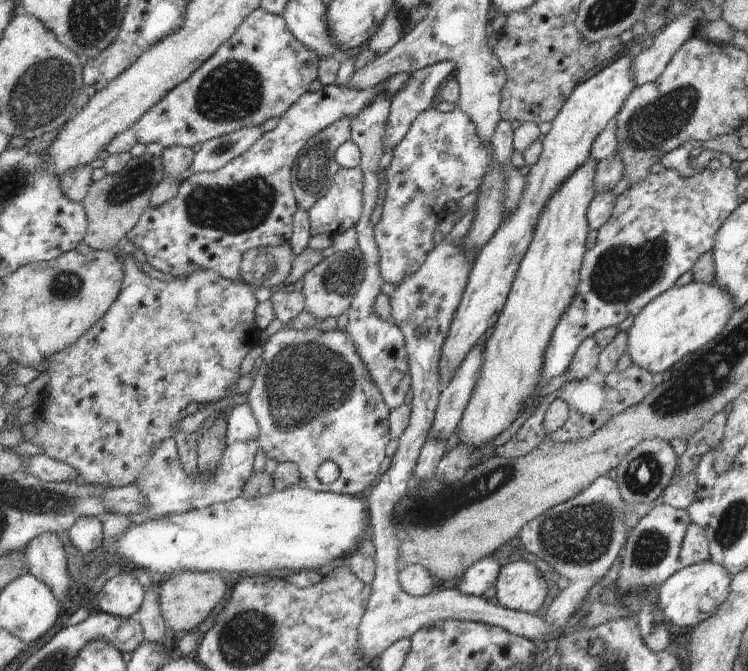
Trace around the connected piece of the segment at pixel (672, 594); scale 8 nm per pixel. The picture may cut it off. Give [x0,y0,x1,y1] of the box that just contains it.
[654,560,732,628]

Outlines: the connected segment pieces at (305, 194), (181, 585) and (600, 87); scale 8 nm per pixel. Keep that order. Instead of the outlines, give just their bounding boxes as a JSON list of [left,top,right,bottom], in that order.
[[291,116,351,213],[158,571,227,632],[439,54,636,387]]

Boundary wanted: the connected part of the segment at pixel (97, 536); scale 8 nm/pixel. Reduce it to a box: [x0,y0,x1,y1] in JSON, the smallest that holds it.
[68,517,102,556]

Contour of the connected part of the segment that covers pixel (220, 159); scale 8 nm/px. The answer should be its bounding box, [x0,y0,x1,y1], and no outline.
[190,127,261,173]

